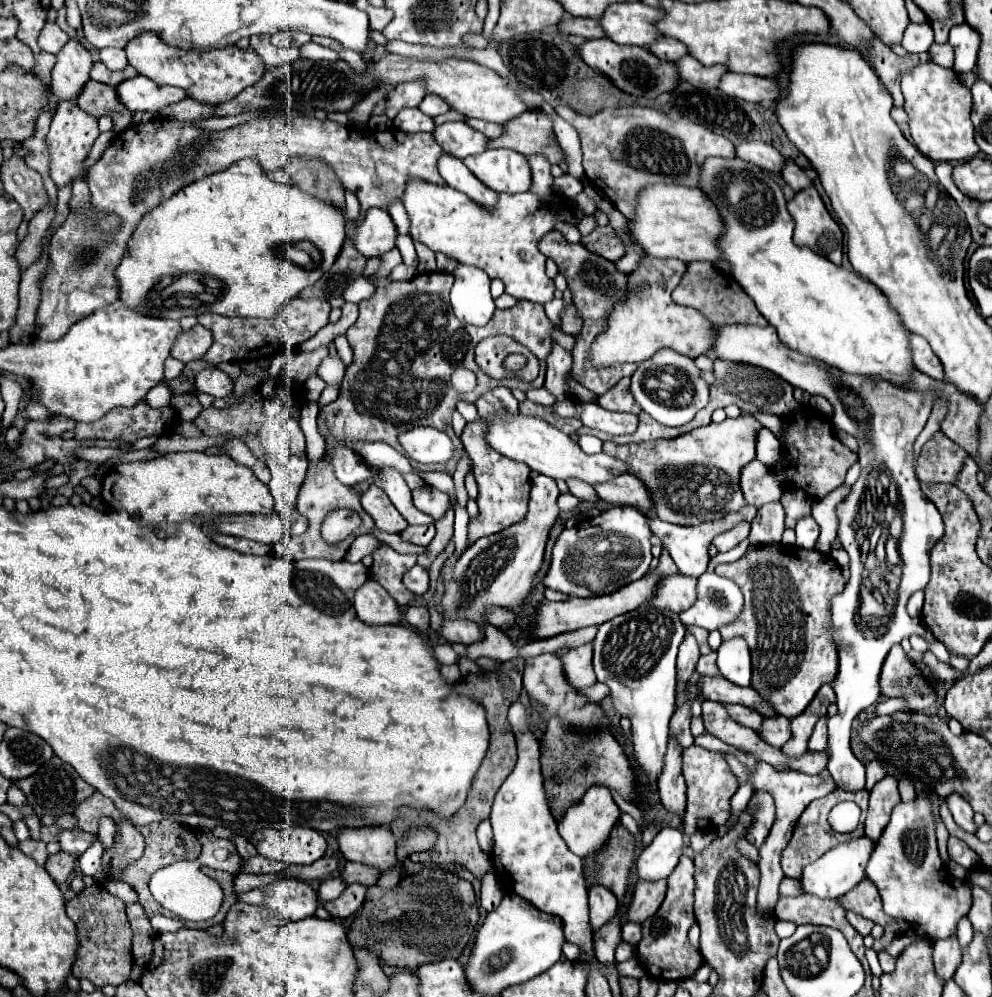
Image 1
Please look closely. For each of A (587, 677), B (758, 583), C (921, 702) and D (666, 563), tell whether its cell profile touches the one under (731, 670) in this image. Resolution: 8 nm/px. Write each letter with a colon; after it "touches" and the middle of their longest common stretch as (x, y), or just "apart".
A: apart
B: touches (749, 654)
C: apart
D: apart

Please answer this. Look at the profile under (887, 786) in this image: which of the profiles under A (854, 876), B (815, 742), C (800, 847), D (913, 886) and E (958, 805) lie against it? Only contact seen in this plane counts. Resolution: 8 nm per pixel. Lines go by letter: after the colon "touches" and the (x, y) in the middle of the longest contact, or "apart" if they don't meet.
A: touches (869, 839)
B: apart
C: touches (867, 812)
D: touches (888, 822)
E: apart

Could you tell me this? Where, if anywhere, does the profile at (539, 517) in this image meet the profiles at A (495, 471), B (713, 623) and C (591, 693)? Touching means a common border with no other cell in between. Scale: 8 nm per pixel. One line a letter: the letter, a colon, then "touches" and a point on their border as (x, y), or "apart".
A: touches (512, 524)
B: apart
C: apart

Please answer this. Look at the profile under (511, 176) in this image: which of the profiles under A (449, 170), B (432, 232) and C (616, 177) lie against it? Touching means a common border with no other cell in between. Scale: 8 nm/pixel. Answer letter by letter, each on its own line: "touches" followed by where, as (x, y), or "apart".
A: touches (478, 178)
B: touches (514, 193)
C: apart

